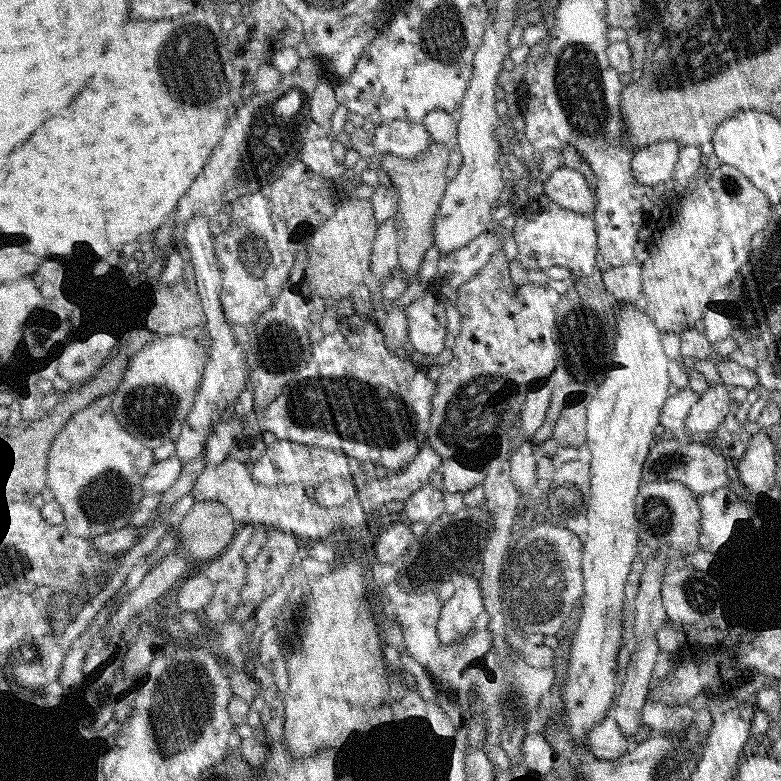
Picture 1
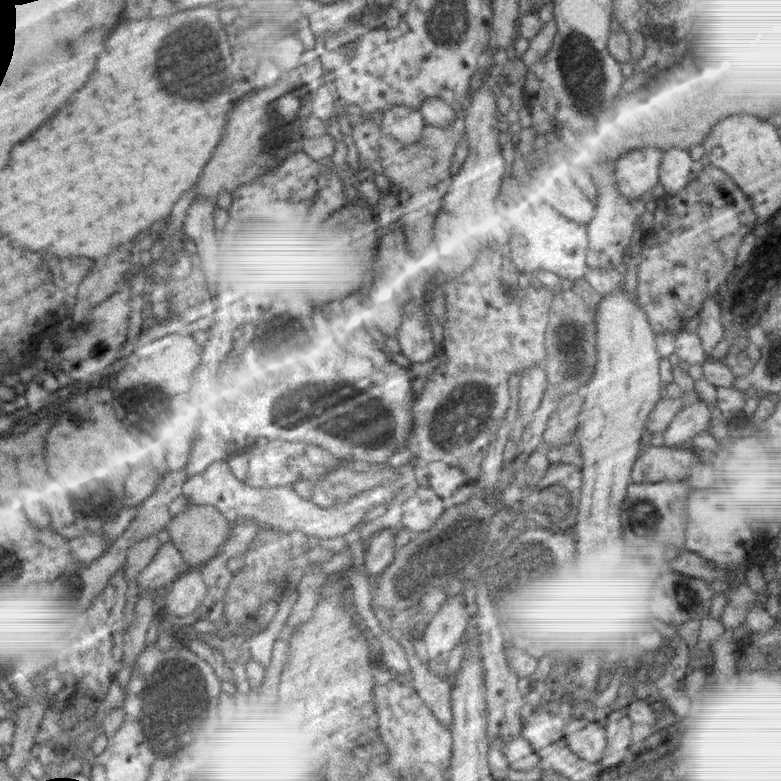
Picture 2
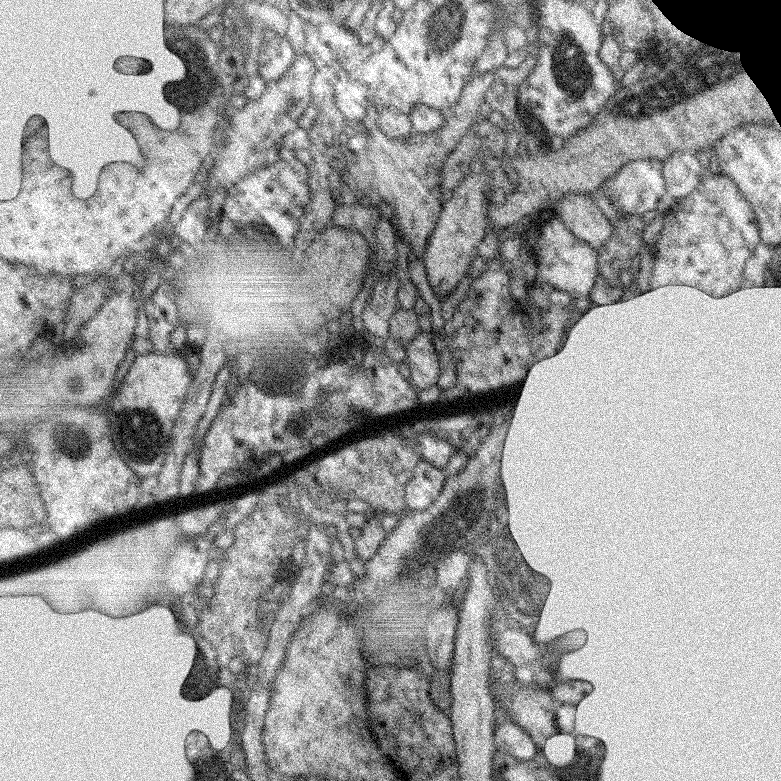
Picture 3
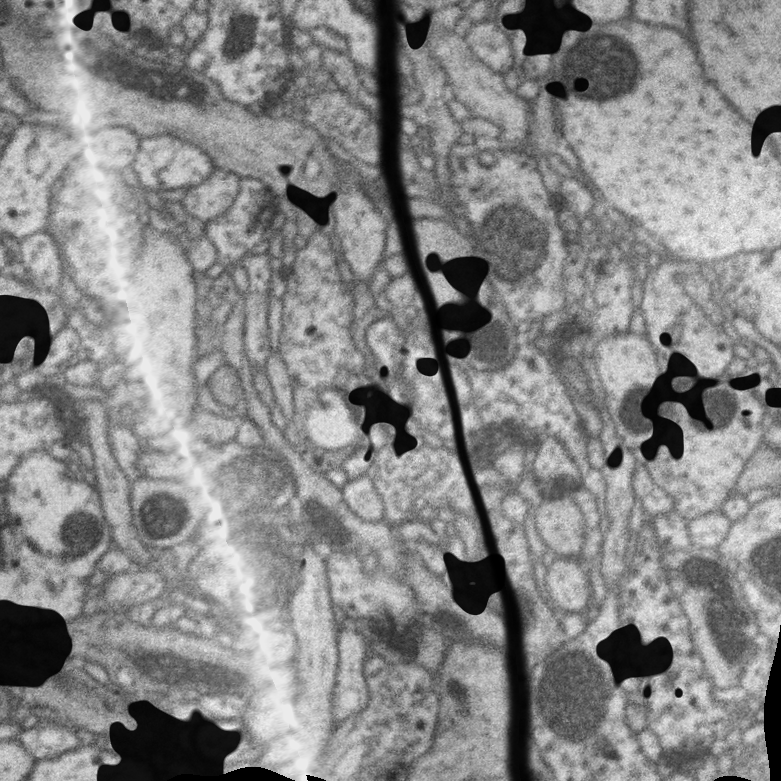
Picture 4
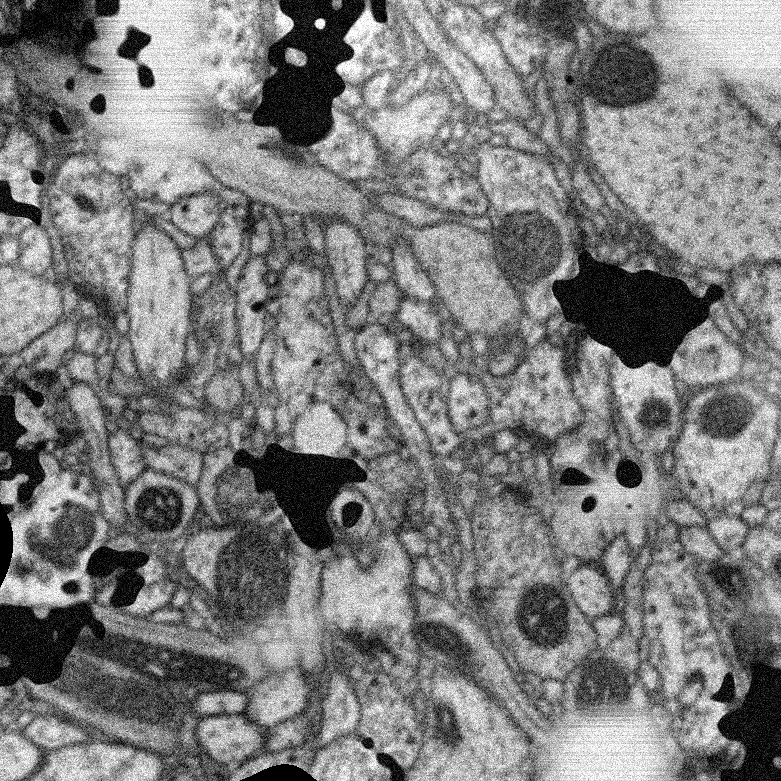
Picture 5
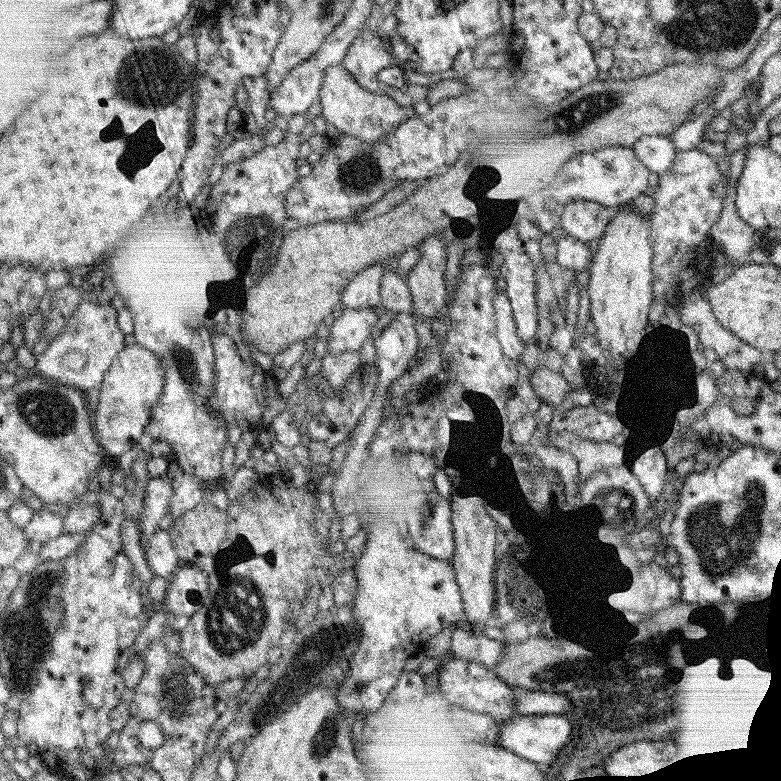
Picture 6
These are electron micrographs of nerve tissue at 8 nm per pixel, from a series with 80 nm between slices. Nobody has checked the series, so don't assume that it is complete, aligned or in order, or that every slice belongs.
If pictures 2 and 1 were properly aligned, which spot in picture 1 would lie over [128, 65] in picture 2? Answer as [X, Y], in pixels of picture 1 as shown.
[121, 69]

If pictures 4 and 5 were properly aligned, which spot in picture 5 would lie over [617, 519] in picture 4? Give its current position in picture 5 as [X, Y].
[631, 524]

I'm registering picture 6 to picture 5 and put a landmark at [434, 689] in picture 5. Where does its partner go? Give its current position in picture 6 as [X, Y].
[346, 689]

